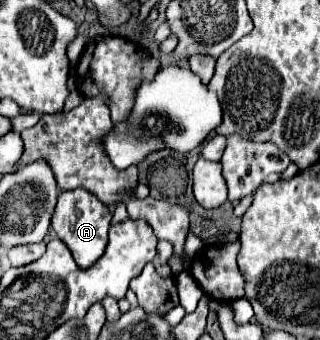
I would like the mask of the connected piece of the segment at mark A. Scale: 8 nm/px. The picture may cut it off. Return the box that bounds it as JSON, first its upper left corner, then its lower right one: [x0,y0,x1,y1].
[51,188,111,268]

